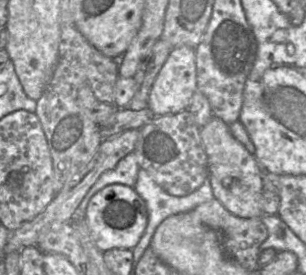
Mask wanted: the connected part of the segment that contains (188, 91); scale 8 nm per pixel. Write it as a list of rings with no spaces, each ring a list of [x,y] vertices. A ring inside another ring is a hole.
[[[172,48],[149,92],[147,107],[153,117],[187,110],[197,90],[195,48]]]

